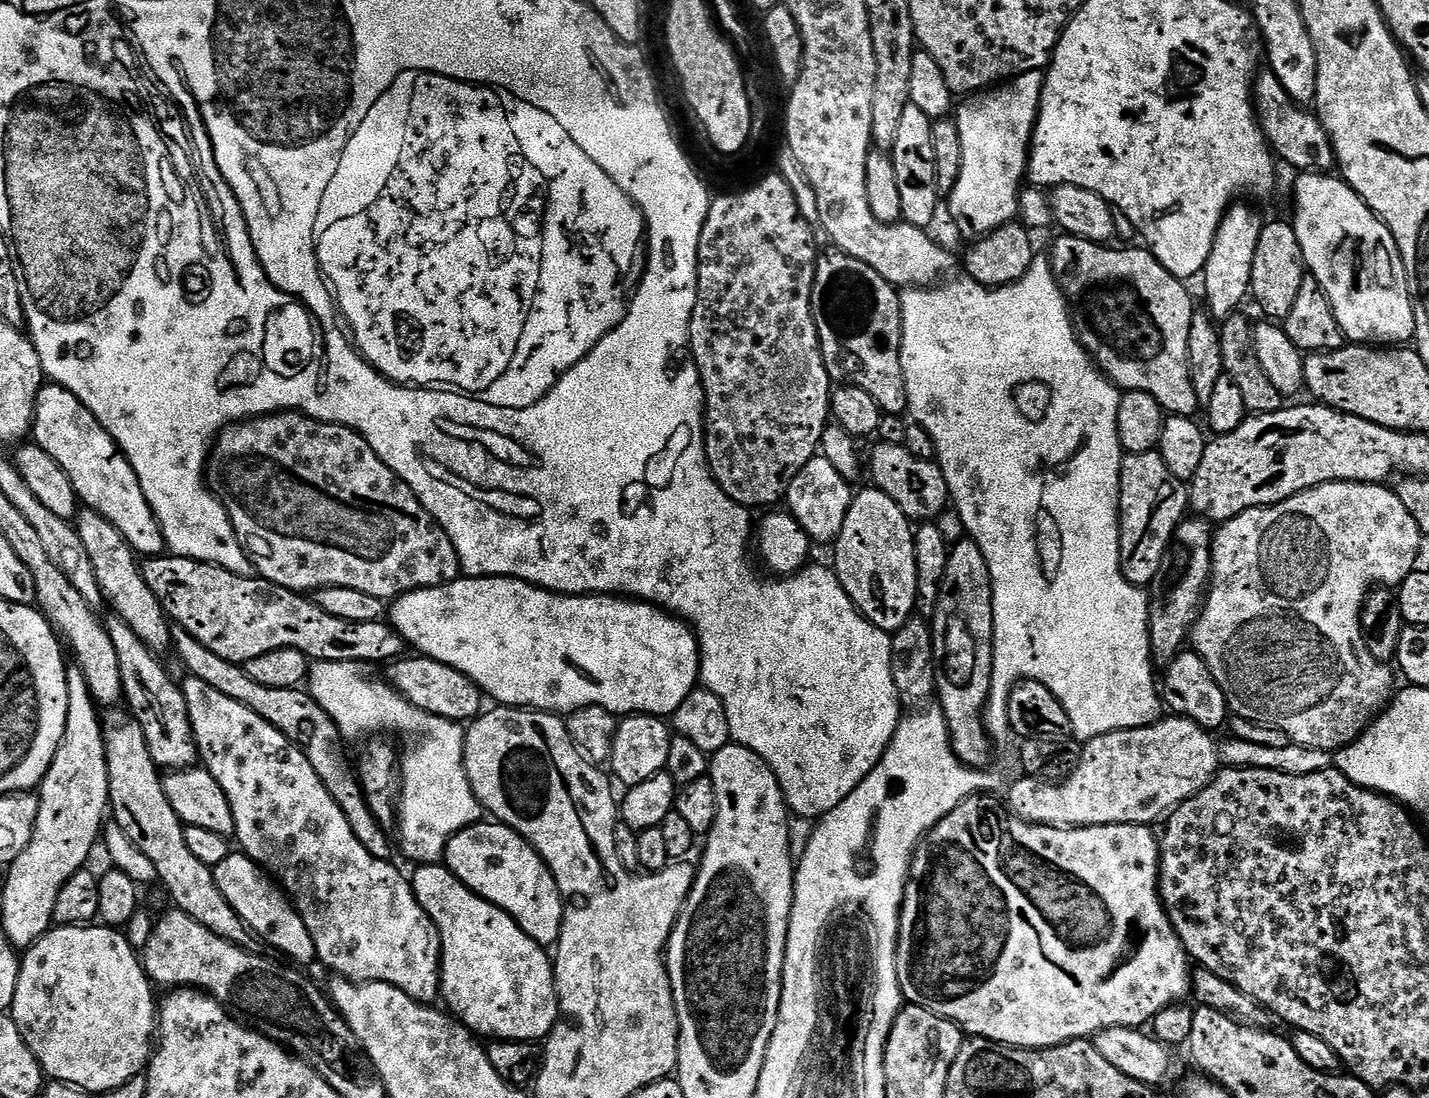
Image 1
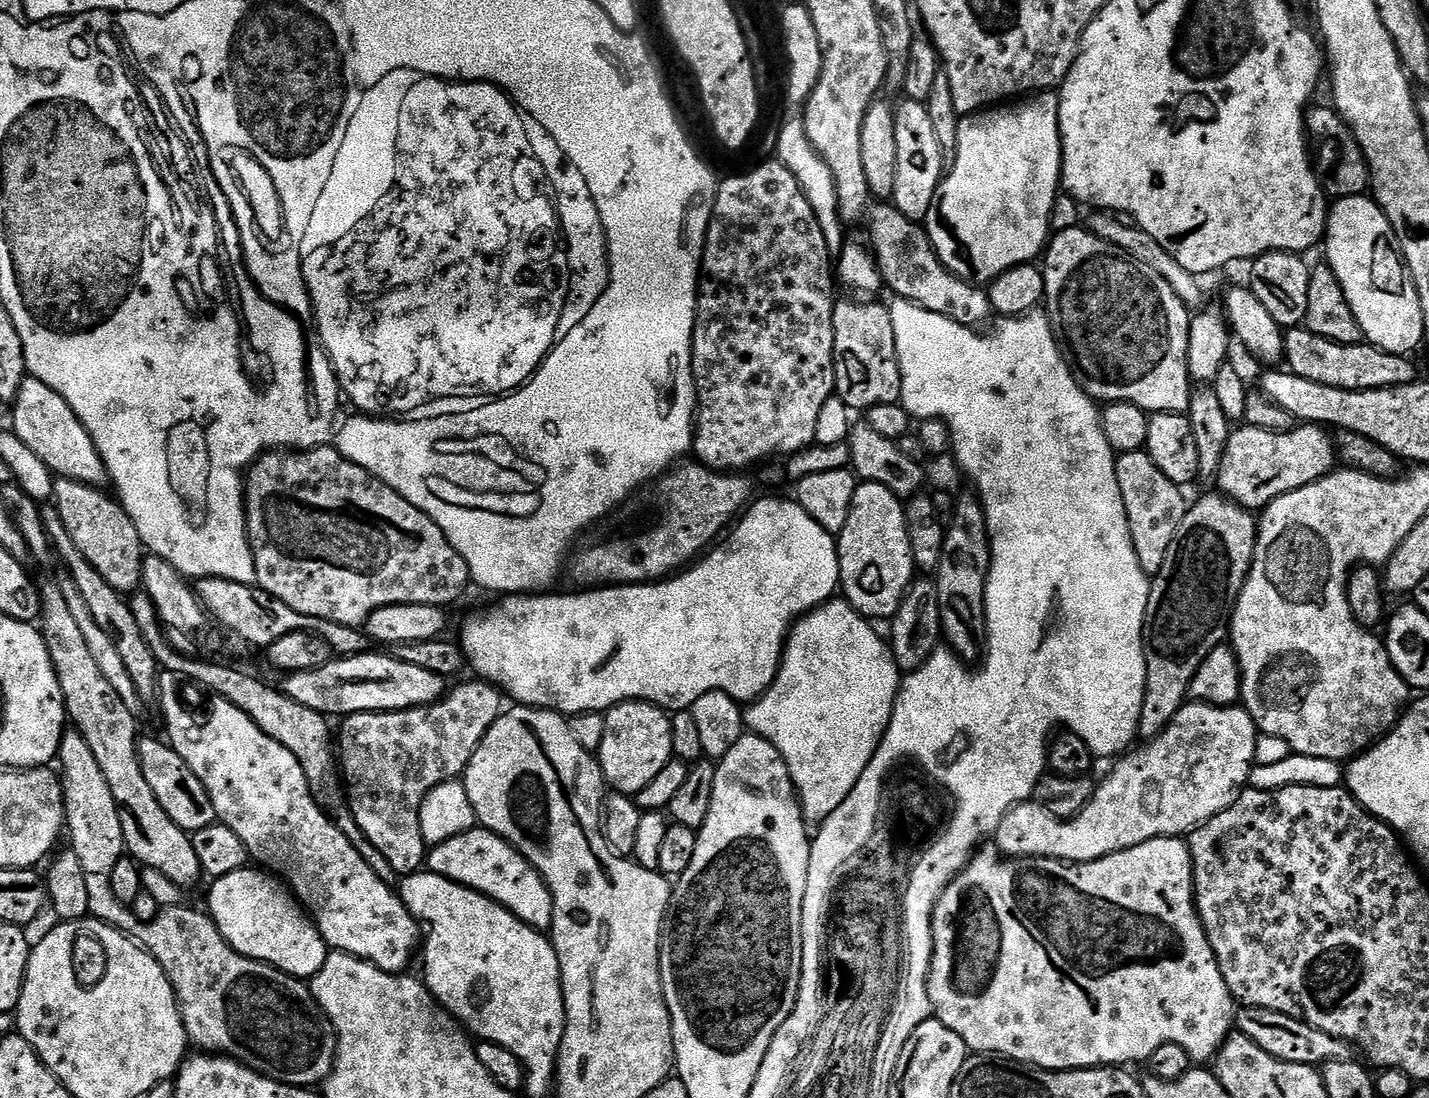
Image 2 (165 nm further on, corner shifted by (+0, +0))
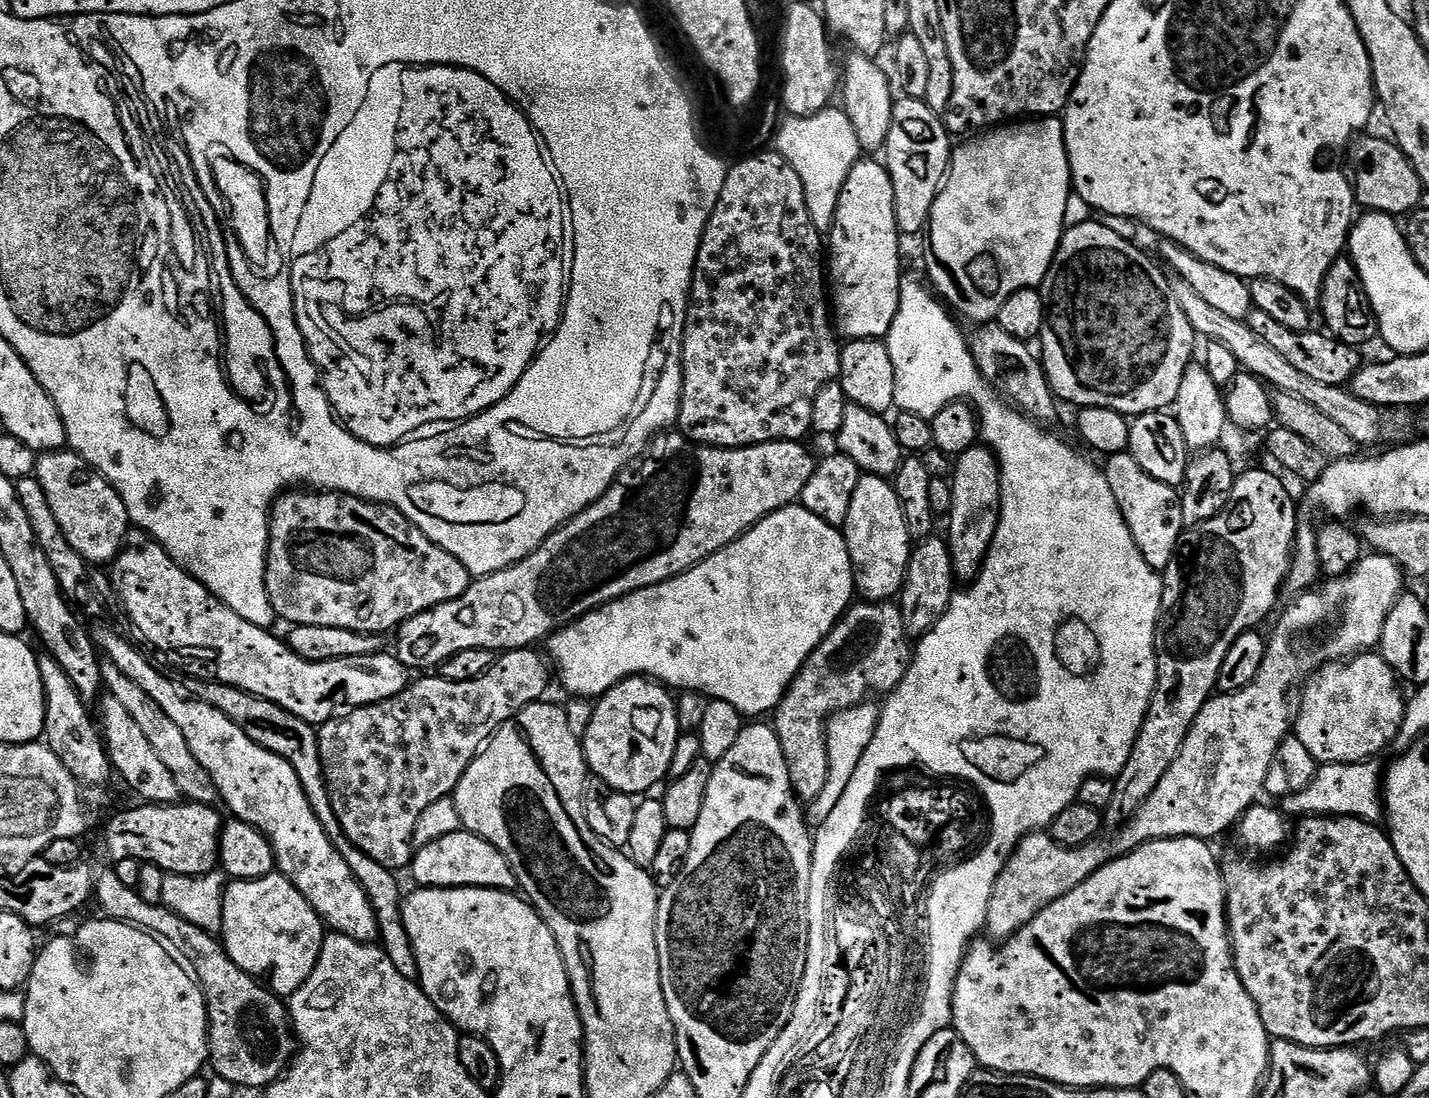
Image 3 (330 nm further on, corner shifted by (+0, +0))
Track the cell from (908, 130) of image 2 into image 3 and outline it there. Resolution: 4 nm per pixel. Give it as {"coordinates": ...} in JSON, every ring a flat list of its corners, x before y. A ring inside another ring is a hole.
{"coordinates":[[900,98,893,103,892,121,890,122,890,134,882,149,883,155,888,155,886,167,892,185,894,186,894,210,896,211,896,224,900,227,905,237,916,236,925,231,928,227,928,219,932,213,932,207,936,196,940,193,941,187,948,175,950,161,954,151,954,144,950,139,950,133,945,121,930,110,930,106,923,100,909,100]]}

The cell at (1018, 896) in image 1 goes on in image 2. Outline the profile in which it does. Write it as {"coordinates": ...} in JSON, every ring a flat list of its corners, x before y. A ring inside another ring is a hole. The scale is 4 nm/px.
{"coordinates":[[1175,836,1150,838,1150,842,1106,854,1106,858,1085,864,1033,856,1029,860,1005,859,995,846,981,847,936,899,932,912,932,938,932,961,926,983,935,1019,954,1030,954,1034,958,1034,958,1038,962,1038,968,1049,976,1054,1003,1056,1019,1064,1065,1072,1075,1068,1132,1066,1128,1064,1148,1061,1158,1046,1177,1044,1197,1065,1204,1066,1215,1061,1221,1044,1234,1028,1238,1008,1222,978,1222,970,1196,912,1196,898,1192,895,1192,856,1188,853,1187,843]]}

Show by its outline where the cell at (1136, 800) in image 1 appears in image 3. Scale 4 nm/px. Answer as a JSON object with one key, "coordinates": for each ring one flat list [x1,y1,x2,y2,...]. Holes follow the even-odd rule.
{"coordinates":[[1366,554,1344,576,1325,579,1319,586,1299,593,1293,599,1296,601,1281,614,1280,621,1273,626,1272,636,1270,632,1262,670,1258,670,1256,680,1237,692,1213,695,1206,706,1202,706,1198,718,1194,718,1194,726,1190,726,1190,734,1186,734,1186,742,1182,742,1182,750,1178,750,1178,758,1174,758,1170,770,1166,770,1166,775,1162,782,1158,782,1154,794,1146,798,1146,802,1132,815,1131,820,1113,835,1116,837,1112,841,1097,838,1089,844,1083,844,1081,848,1067,848,1043,831,1034,832,1020,841,1020,845,1013,850,1012,857,1006,862,1002,874,998,874,994,882,994,890,988,903,987,935,996,942,1010,939,1046,906,1062,898,1062,894,1070,894,1070,890,1082,886,1082,882,1086,882,1086,878,1093,876,1103,864,1115,857,1128,855,1138,846,1152,840,1173,840,1179,836,1213,838,1212,836,1222,835,1231,824,1233,827,1261,799,1266,778,1274,771,1275,764,1272,763,1275,760,1277,763,1282,745,1289,739,1290,725,1294,720,1293,709,1288,709,1288,695,1292,692,1292,684,1303,685,1312,673,1326,664,1343,662,1359,656,1361,652,1375,649,1382,638,1386,618,1390,618,1390,610,1394,610,1396,601,1405,591,1404,580,1406,581,1406,574,1390,557]]}

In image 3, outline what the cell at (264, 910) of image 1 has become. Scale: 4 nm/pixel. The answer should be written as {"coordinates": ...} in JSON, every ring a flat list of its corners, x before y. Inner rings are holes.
{"coordinates":[[285,876,232,880,224,890,222,943,243,972,263,982,277,996,290,998,310,978,324,945,326,925,310,902]]}

